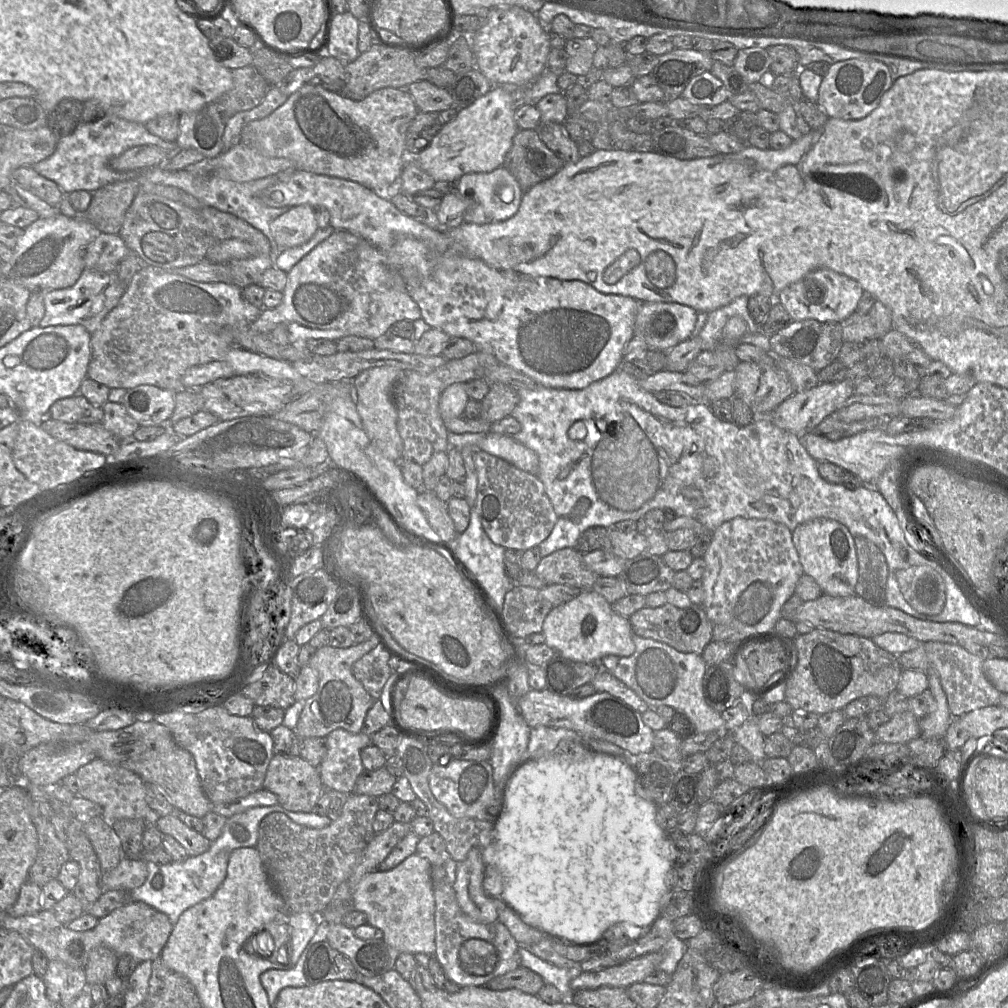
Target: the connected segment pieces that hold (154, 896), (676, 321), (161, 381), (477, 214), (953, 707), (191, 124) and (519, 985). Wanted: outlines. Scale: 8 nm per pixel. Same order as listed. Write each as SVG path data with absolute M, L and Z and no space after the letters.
M279 804L250 808L227 818L221 835L215 841L211 842L209 849L203 854L188 856L184 861L172 861L168 864L147 862L147 879L142 886L128 893L129 899L144 902L166 914L174 925L185 910L210 898L216 892L225 880L228 860L232 851L237 848L256 847L259 824L271 812L281 812L296 824L315 829L324 828L333 822L328 816L319 816L314 812L291 812Z
M675 302L640 303L635 319L635 336L641 336L649 350L669 351L689 339L698 312Z
M145 264L132 278L128 288L126 289L125 293L123 294L123 296L120 298L119 302L117 303L117 305L107 314L107 316L102 320L99 328L94 331L91 334L91 339L90 339L90 347L91 347L91 357L90 357L90 361L89 361L89 365L88 365L88 369L87 369L87 376L90 379L95 380L96 382L103 384L107 387L109 387L110 389L112 388L124 388L124 389L130 389L130 388L134 388L136 386L139 385L143 385L143 384L147 384L147 385L154 385L163 389L168 389L170 391L173 392L177 392L180 389L187 389L187 388L182 388L182 376L185 373L185 371L193 366L197 366L197 365L201 365L201 364L205 364L208 362L212 362L212 361L216 361L216 360L224 360L225 356L227 355L228 351L235 346L234 342L234 336L233 336L233 328L237 325L237 324L251 324L253 323L260 315L260 313L262 312L264 307L257 307L253 304L251 304L250 302L248 302L242 295L242 288L234 285L234 284L228 284L228 283L222 283L222 282L200 282L200 281L195 281L192 280L190 278L187 278L185 276L179 275L179 274L175 274L167 269L162 269L162 268L158 268L158 267L154 267L151 265L147 265Z
M503 166L487 173L469 173L456 181L453 188L465 201L466 212L463 222L478 225L501 222L518 211L524 194L514 176Z
M944 642L922 643L918 648L898 655L898 662L902 669L926 672L928 667L932 666L938 671L953 718L961 718L976 709L999 705L1002 692L998 691L984 675L984 661L984 659L967 652L962 646Z
M251 64L242 68L231 69L232 88L215 101L199 110L180 114L179 134L176 139L180 149L195 149L205 158L213 158L224 150L223 134L230 117L238 112L250 110L263 100L269 84Z
M520 966L504 975L496 977L484 987L493 991L517 989L530 995L537 995L545 982L535 972Z

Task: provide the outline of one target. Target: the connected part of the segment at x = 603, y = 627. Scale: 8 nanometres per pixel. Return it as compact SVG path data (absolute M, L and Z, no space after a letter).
M582 589L582 592L572 600L553 608L544 620L542 633L545 636L544 643L556 650L558 656L574 662L599 663L606 655L628 657L635 652L629 618L615 613L611 604L592 589Z

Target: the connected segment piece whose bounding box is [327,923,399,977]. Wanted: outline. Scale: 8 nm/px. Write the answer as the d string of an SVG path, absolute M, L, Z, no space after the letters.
M329 923L327 942L346 956L359 977L374 977L395 970L398 952L382 940L363 940L343 923Z

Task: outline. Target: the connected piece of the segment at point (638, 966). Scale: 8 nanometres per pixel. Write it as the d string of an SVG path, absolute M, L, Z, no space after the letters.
M653 952L600 971L583 971L574 975L570 986L574 992L600 987L626 989L635 983L643 982L658 969L661 960L661 952Z

